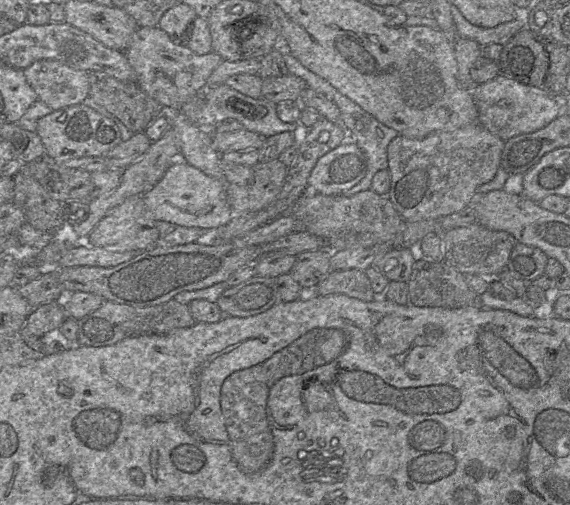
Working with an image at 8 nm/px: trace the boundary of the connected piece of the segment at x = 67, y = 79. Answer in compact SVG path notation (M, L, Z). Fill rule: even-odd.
M50 59L37 61L23 72L38 100L53 111L82 104L89 97L89 72Z

